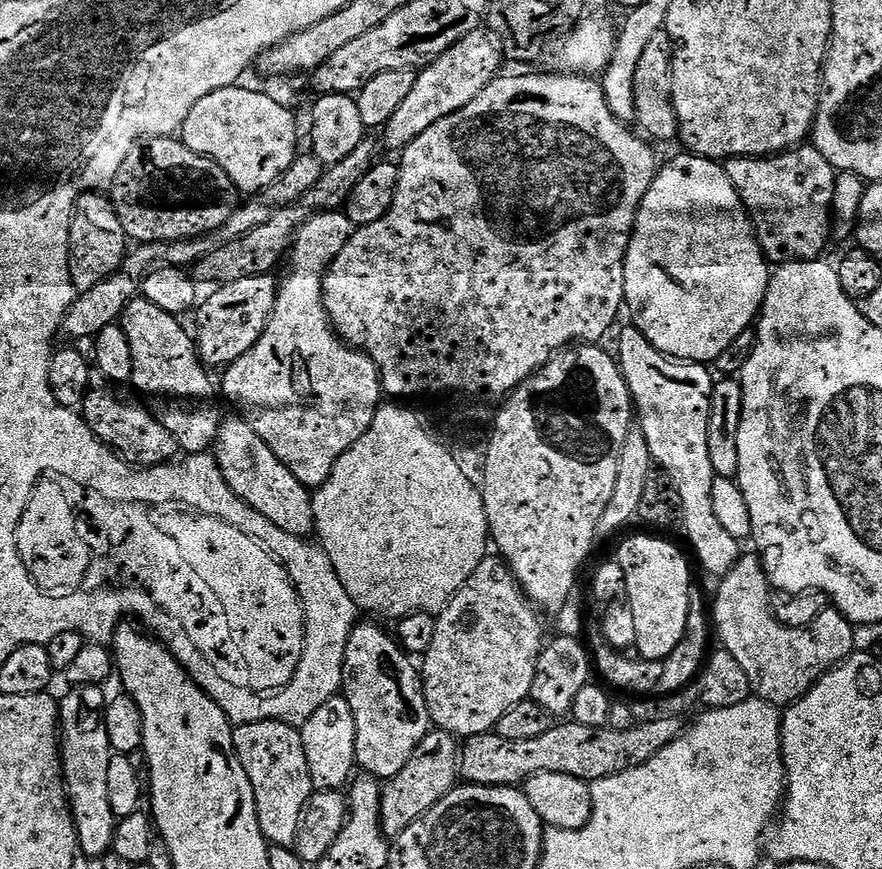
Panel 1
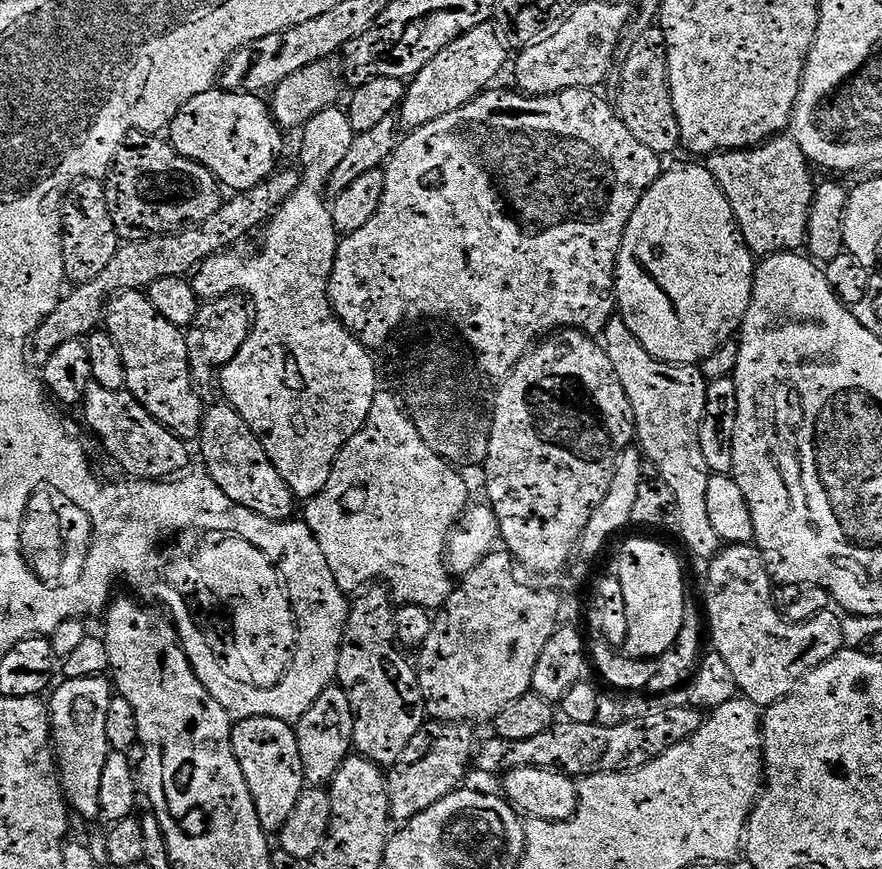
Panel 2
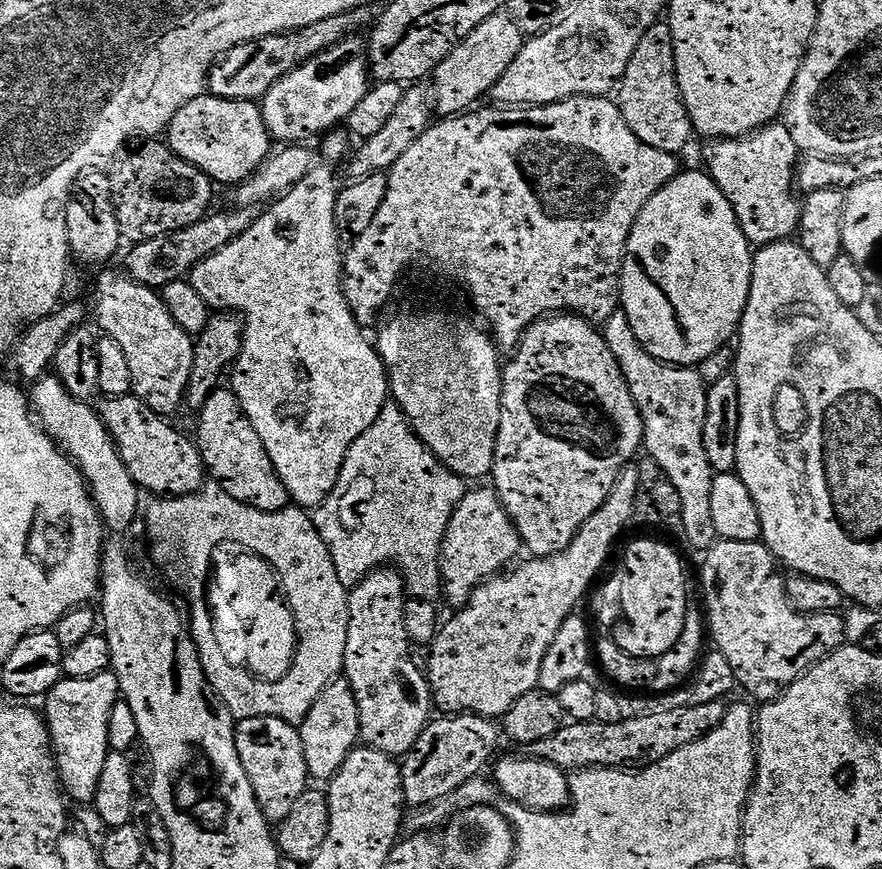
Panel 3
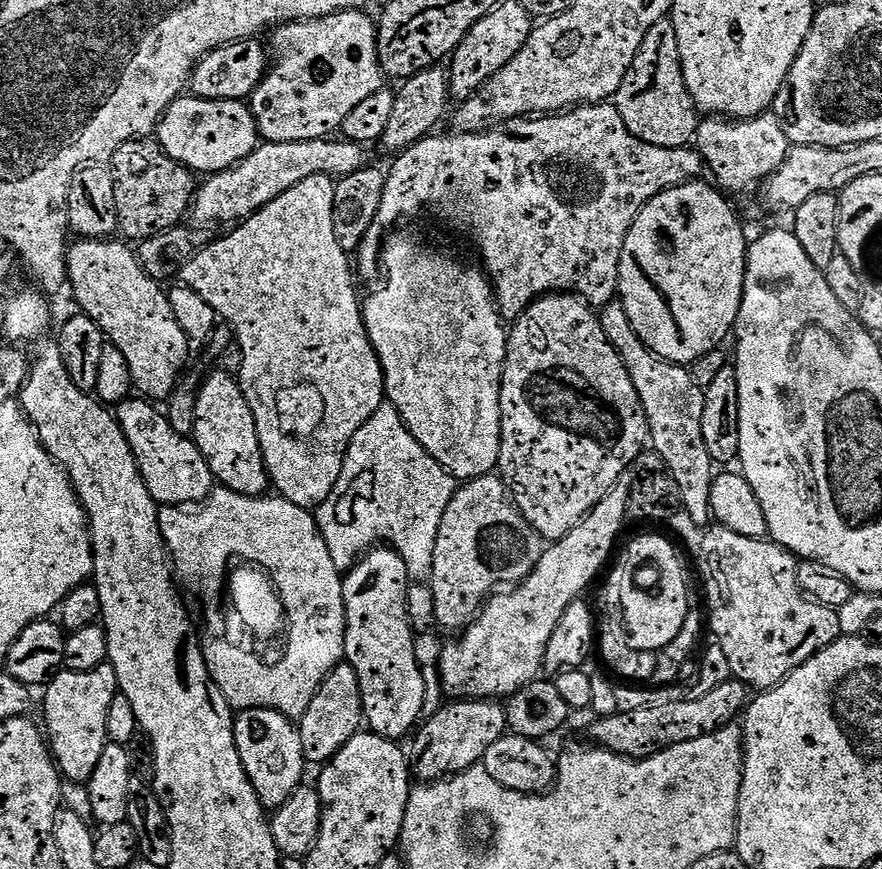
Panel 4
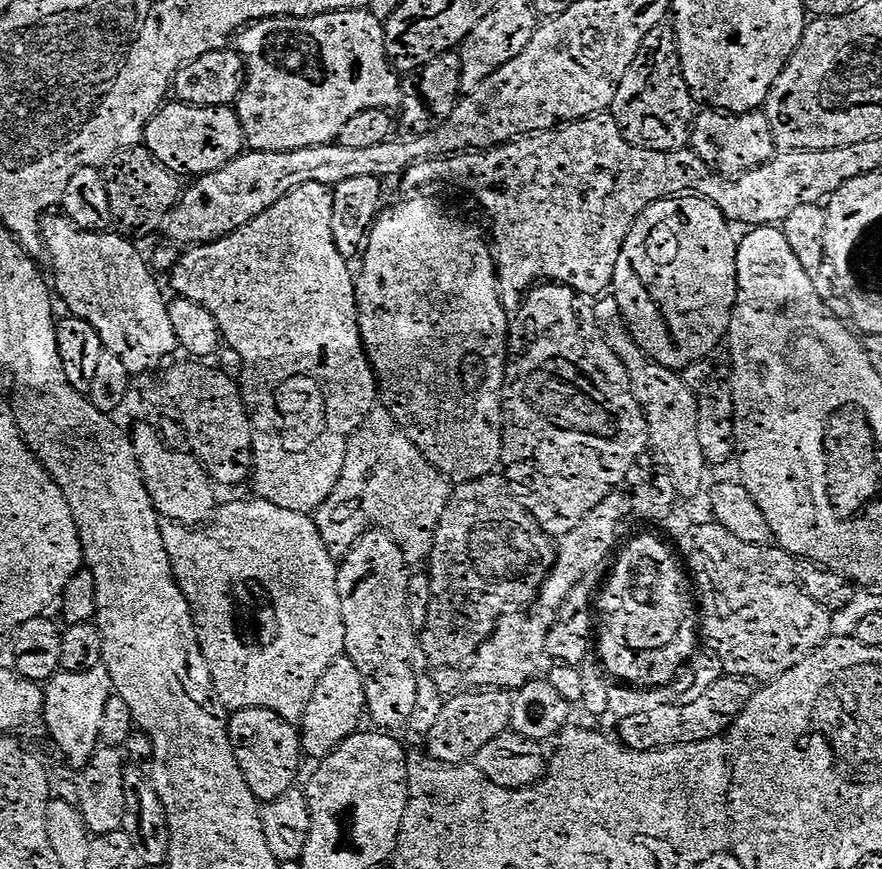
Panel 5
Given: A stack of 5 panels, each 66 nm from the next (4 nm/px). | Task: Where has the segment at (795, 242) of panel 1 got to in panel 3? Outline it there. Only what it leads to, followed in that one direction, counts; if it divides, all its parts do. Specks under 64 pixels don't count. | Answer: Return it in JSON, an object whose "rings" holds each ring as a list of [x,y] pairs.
{"rings":[[[773,122],[749,136],[713,140],[705,145],[706,171],[722,194],[726,194],[748,243],[763,246],[792,240],[800,231],[802,200],[796,197],[794,185],[798,180],[798,161],[802,153],[794,138],[790,138],[786,125]]]}

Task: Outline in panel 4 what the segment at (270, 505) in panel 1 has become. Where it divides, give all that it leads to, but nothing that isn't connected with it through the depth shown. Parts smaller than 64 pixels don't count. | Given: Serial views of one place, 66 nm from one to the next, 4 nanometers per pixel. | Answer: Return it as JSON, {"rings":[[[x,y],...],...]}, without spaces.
{"rings":[[[216,372],[209,380],[205,379],[201,383],[196,399],[194,439],[198,450],[202,450],[202,458],[206,458],[213,477],[223,487],[243,496],[264,496],[269,491],[270,481],[262,446],[258,442],[254,414],[235,375],[227,376],[224,372]]]}

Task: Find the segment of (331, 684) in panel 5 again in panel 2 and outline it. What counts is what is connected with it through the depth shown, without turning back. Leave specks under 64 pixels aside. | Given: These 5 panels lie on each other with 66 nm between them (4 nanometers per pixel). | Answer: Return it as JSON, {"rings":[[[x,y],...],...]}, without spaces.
{"rings":[[[339,686],[328,687],[314,702],[314,706],[310,706],[310,710],[306,710],[306,714],[296,721],[294,727],[298,738],[298,754],[302,754],[305,781],[312,786],[327,785],[335,778],[336,771],[344,765],[354,748],[354,714],[347,692]]]}

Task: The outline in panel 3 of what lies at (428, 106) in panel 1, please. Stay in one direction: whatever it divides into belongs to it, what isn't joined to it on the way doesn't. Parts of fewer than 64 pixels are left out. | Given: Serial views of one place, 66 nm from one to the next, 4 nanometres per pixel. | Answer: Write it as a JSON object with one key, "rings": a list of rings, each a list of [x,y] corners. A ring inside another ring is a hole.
{"rings":[[[507,11],[496,12],[442,61],[430,77],[430,96],[441,117],[459,116],[479,105],[483,96],[491,93],[493,86],[510,70],[510,62],[518,58],[526,37],[512,21]],[[433,84],[433,85],[432,85]],[[480,100],[480,101],[479,101]],[[441,112],[441,113],[440,113]]]}

